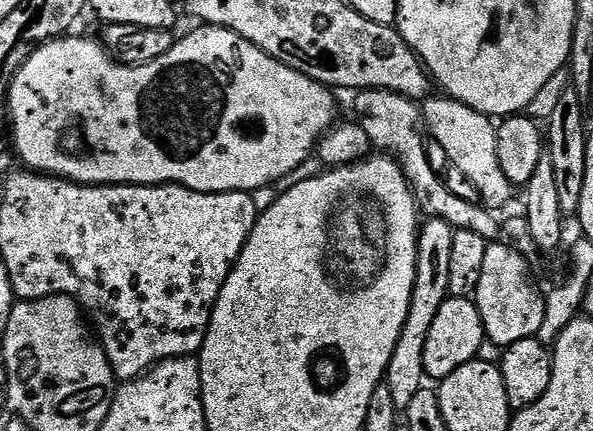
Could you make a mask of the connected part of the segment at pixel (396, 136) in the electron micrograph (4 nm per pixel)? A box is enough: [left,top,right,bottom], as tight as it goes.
[354,89,502,243]

